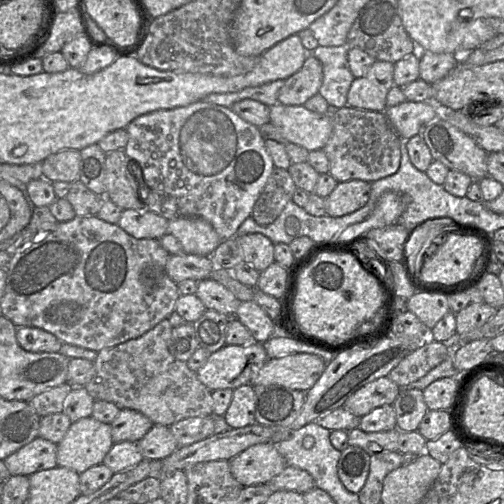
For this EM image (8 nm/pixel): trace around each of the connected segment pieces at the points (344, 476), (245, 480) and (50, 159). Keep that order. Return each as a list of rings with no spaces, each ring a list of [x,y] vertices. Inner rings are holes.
[[[349,445],[341,451],[337,471],[339,479],[349,491],[358,494],[364,486],[369,474],[370,457],[357,446]]]
[[[265,442],[252,445],[229,461],[234,478],[244,486],[264,484],[287,466],[276,444]]]
[[[62,150],[48,156],[41,162],[42,177],[49,182],[73,183],[79,181],[80,152]]]

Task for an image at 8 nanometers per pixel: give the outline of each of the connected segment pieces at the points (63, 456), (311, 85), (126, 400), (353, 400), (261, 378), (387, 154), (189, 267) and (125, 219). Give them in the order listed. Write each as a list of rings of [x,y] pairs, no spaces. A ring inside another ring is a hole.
[[[91,416],[81,418],[71,424],[65,437],[57,444],[58,466],[81,474],[101,464],[113,444],[110,424]]]
[[[309,56],[302,68],[287,78],[278,91],[278,103],[303,105],[319,92],[323,81],[323,67],[314,56]]]
[[[165,318],[143,335],[114,347],[100,350],[93,361],[94,375],[84,386],[94,400],[112,402],[120,409],[133,409],[147,416],[154,424],[170,426],[184,418],[208,416],[213,413],[211,390],[188,368],[186,362],[176,359],[168,349],[173,326]]]
[[[388,376],[381,377],[358,389],[342,406],[357,417],[363,417],[373,409],[392,405],[400,387]]]
[[[299,352],[268,358],[247,384],[277,384],[308,391],[322,375],[325,367],[326,362],[321,357],[310,353]]]
[[[350,106],[330,108],[332,132],[322,148],[329,161],[329,174],[338,182],[364,180],[373,182],[394,174],[401,159],[401,137],[384,112]]]
[[[170,254],[166,263],[168,276],[176,283],[185,279],[200,281],[210,278],[214,264],[210,256],[196,254]]]
[[[122,210],[117,225],[137,239],[159,239],[167,233],[168,220],[150,210]]]

